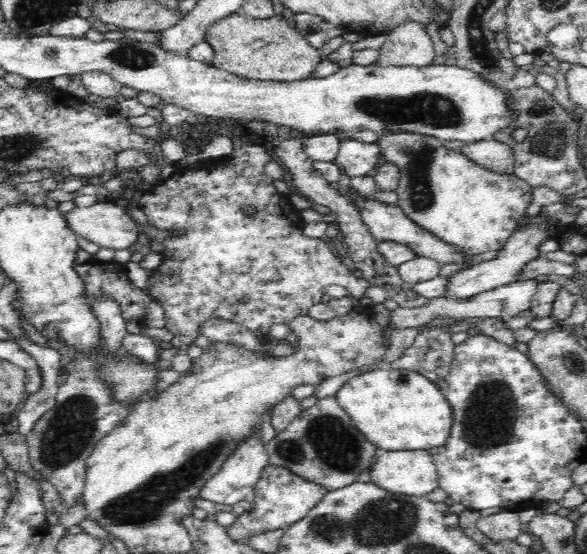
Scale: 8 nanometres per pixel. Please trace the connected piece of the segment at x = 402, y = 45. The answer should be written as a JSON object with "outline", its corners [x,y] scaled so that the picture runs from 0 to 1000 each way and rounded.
{"outline":[[[688,34],[676,43],[668,54],[658,58],[658,72],[644,87],[646,105],[644,117],[729,117],[739,114],[739,76],[726,60],[726,47],[721,38],[705,34]]]}

